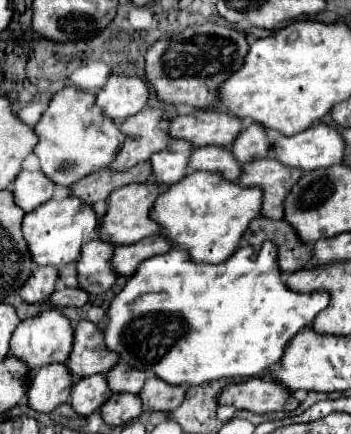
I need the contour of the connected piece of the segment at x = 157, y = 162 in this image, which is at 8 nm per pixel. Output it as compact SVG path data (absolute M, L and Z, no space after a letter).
M172 140L170 146L162 152L156 152L150 162L154 168L156 182L164 186L172 186L174 182L180 182L180 178L188 172L188 162L194 146L186 140Z

